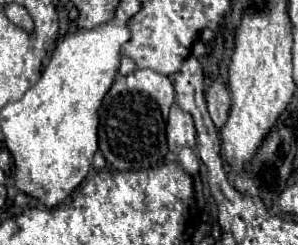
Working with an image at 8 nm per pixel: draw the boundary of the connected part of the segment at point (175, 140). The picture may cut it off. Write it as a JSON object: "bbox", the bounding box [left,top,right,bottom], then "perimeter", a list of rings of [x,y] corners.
{"bbox":[167,103,195,153],"perimeter":[[[175,103],[167,121],[167,145],[171,153],[179,153],[183,147],[195,147],[195,127],[189,113],[181,111]]]}

